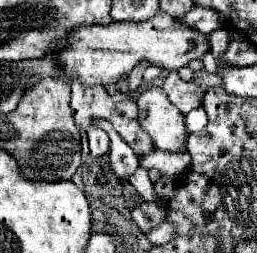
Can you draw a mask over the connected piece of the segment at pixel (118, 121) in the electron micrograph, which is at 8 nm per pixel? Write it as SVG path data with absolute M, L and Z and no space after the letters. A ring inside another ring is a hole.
M72 81L70 83L70 91L72 91L70 107L74 111L74 119L76 119L76 125L80 129L92 127L90 119L108 119L114 125L114 129L120 133L120 137L136 151L136 155L140 159L150 151L150 137L148 137L148 133L144 133L140 129L140 123L138 123L138 106L130 95L124 95L124 93L108 95L108 91L102 85L84 87L80 81Z

